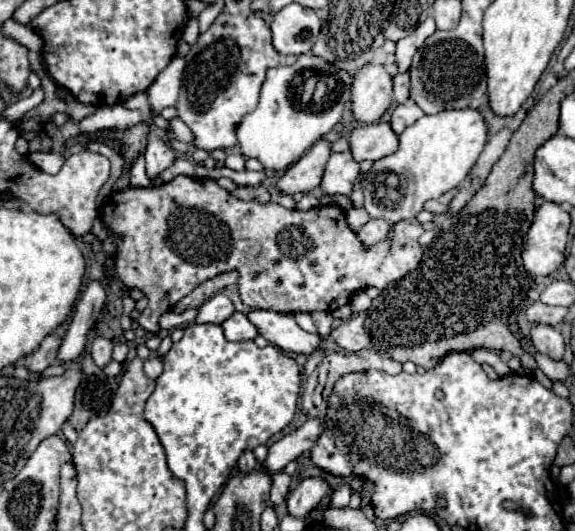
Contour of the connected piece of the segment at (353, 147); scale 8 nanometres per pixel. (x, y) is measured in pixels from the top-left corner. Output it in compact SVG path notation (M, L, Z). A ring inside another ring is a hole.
M386 122L360 126L350 136L350 152L354 160L380 160L398 150L398 136Z

